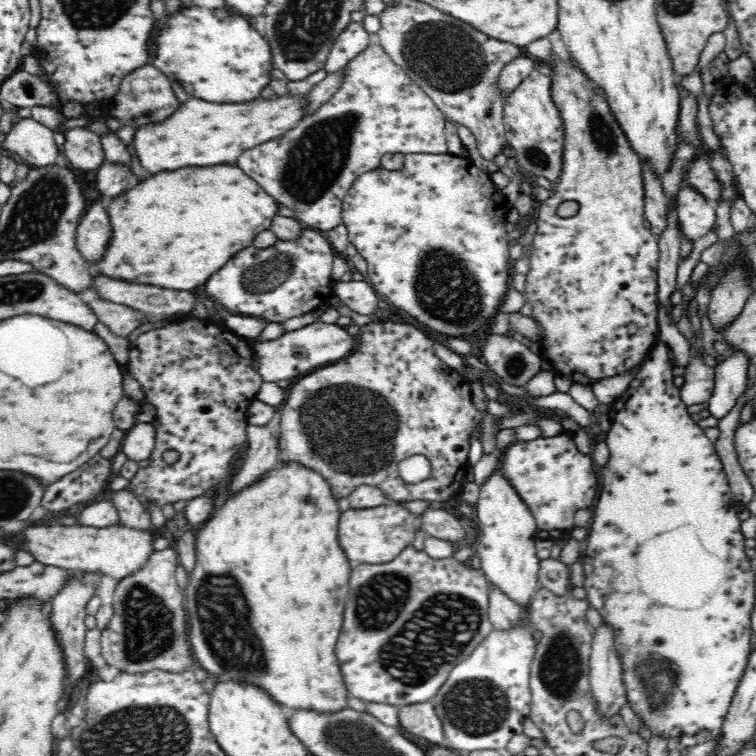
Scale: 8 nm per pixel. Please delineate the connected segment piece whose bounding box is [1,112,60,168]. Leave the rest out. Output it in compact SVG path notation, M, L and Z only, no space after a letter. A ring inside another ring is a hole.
M21 112L21 119L2 137L2 147L19 154L30 167L55 165L60 150L54 141L54 131Z

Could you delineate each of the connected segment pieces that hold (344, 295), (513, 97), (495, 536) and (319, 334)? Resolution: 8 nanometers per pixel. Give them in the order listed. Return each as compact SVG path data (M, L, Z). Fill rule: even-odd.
M364 280L338 281L333 288L339 300L358 314L372 315L378 310L380 296L372 285Z
M534 69L534 72L507 96L504 106L505 132L507 142L511 146L511 154L517 160L519 168L525 173L544 176L555 186L562 174L565 131L560 111L550 96L551 78L540 74L540 69Z
M500 469L492 472L479 488L479 500L474 510L478 514L481 536L476 540L474 552L480 559L482 572L514 602L528 605L532 593L540 588L537 578L541 560L537 558L534 546L537 530L534 515Z
M316 321L304 328L288 331L279 339L258 342L253 345L253 351L262 382L276 383L278 380L290 380L299 374L304 375L326 364L342 360L352 354L358 345L357 337L348 333L347 327Z

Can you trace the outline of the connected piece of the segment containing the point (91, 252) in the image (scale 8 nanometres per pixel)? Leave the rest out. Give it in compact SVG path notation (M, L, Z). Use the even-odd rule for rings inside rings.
M102 201L92 203L82 215L80 226L76 231L76 248L90 263L101 261L110 242L110 218Z

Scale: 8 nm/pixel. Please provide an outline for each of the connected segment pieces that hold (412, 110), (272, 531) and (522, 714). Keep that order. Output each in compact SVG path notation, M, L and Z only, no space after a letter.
M368 44L342 68L342 72L342 85L326 104L314 114L299 120L294 128L282 136L245 150L235 162L279 204L294 210L300 224L320 232L343 225L343 198L348 189L362 173L374 171L380 166L385 154L448 153L444 136L446 116L430 96L406 75L404 69L387 55L382 45Z
M298 462L279 463L270 472L264 472L261 480L250 484L237 494L228 496L224 505L216 509L213 515L201 526L196 533L196 563L192 572L188 573L187 587L184 589L185 611L187 612L187 625L189 626L189 643L193 656L199 667L206 672L214 674L218 682L226 680L239 680L252 682L263 688L276 702L286 706L290 711L296 708L318 710L320 712L334 712L347 706L346 687L342 681L338 658L334 656L334 646L338 634L342 632L342 616L348 598L348 580L350 580L350 562L346 552L342 552L338 536L339 518L342 512L338 507L338 500L334 499L332 489L319 472L312 470Z
M525 609L523 614L520 614L518 624L514 624L512 628L508 630L493 628L492 632L476 646L473 653L466 657L466 660L454 665L447 681L429 701L442 721L445 738L450 740L452 746L459 749L459 753L505 748L513 736L523 732L523 724L529 718L532 706L530 667L537 645L533 635L535 629L530 619L531 616Z

